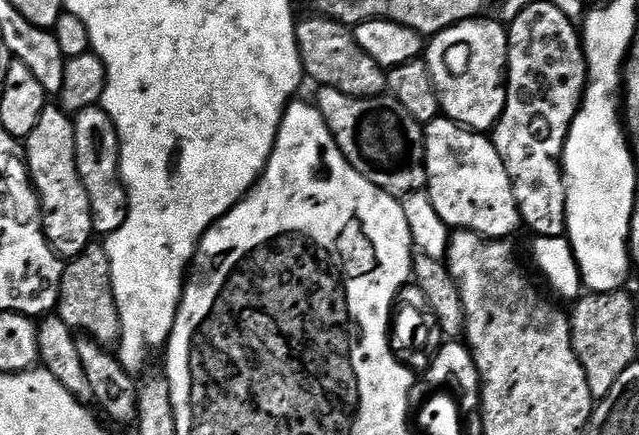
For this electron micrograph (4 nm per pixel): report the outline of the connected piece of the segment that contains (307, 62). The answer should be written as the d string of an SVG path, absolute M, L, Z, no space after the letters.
M313 17L303 22L301 19L296 25L296 44L305 77L318 82L319 87L336 88L348 96L377 98L385 95L387 71L356 44L353 29L331 18Z

